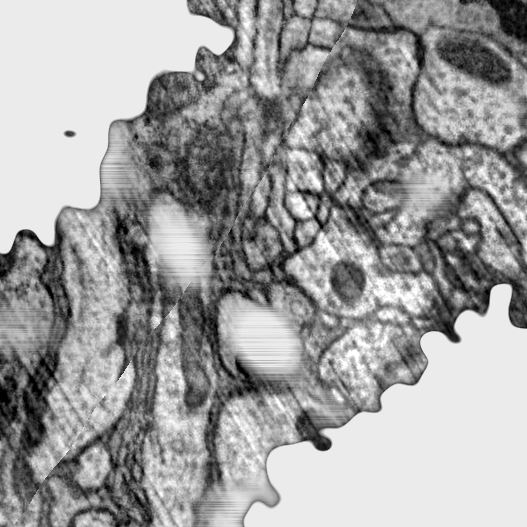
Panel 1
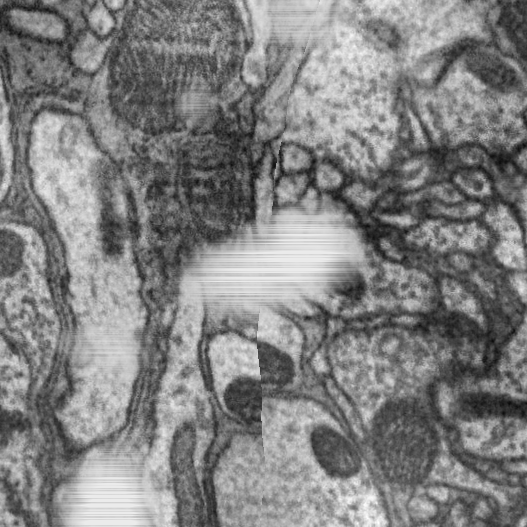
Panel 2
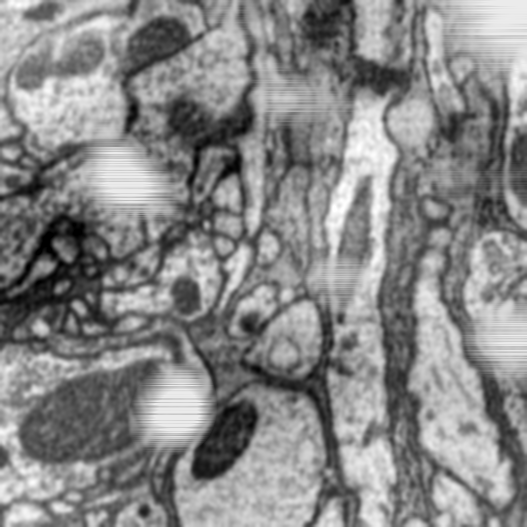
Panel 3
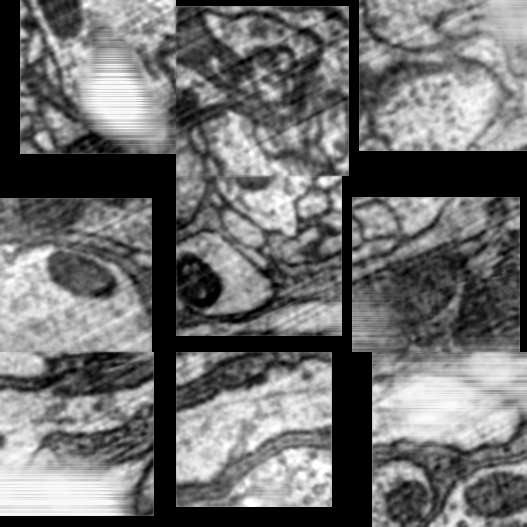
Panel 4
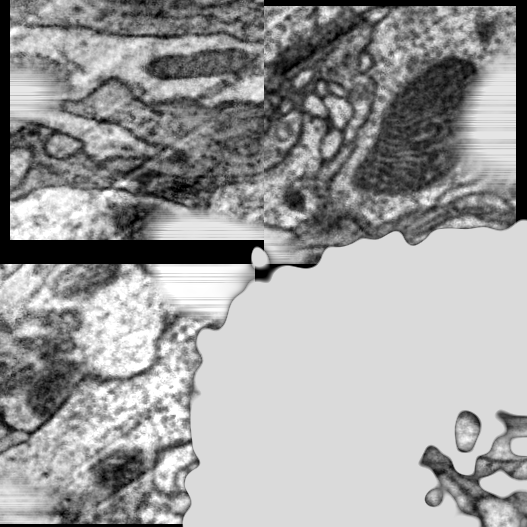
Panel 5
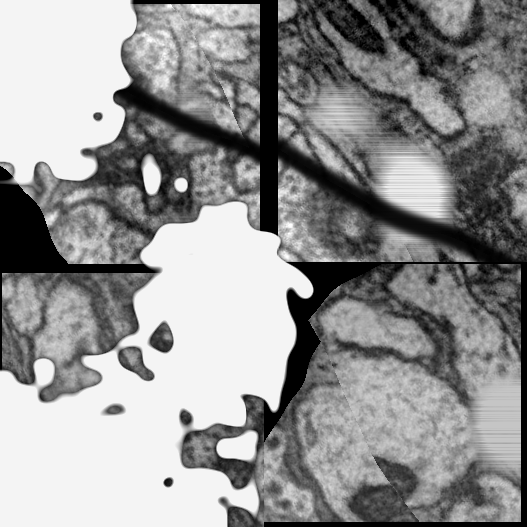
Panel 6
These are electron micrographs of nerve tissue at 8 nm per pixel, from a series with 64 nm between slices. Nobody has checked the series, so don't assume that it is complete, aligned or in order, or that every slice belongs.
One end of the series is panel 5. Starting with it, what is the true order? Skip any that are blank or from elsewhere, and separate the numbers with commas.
5, 3, 6, 1, 4, 2

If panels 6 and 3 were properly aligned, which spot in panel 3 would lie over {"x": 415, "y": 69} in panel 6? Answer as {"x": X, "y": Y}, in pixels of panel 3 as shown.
{"x": 375, "y": 188}

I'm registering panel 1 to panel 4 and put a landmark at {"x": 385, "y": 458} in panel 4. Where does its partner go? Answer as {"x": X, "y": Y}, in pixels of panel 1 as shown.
{"x": 47, "y": 260}

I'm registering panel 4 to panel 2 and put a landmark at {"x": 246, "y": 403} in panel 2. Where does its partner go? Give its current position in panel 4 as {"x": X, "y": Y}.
{"x": 193, "y": 286}

